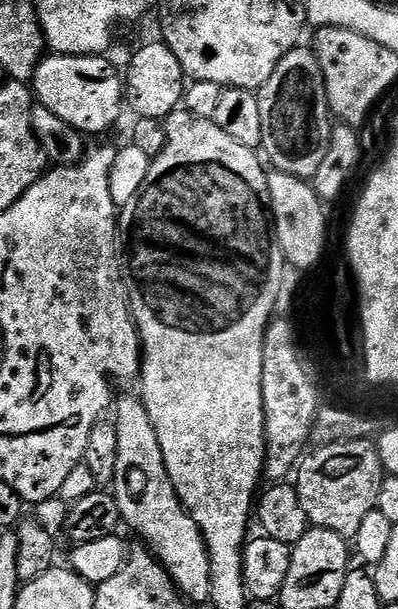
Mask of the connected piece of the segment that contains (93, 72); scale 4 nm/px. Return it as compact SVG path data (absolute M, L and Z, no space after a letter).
M54 55L42 58L31 80L36 102L63 117L67 125L86 136L101 135L117 123L123 111L123 75L101 55Z

